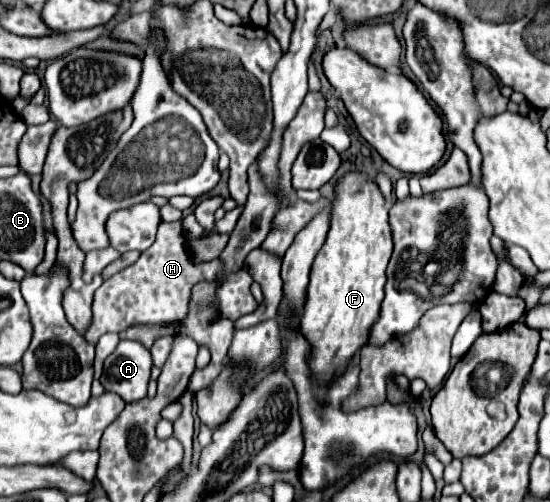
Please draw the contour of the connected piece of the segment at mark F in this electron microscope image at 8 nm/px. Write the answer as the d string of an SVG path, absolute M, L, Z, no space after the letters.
M359 170L343 174L335 184L335 200L331 202L331 226L327 240L319 254L315 256L311 268L311 282L307 288L307 302L301 316L303 336L313 346L313 372L319 384L327 382L337 370L341 370L349 358L367 342L367 332L373 322L379 318L379 306L383 300L385 286L385 268L393 252L391 228L387 222L387 200L381 194L379 186Z

